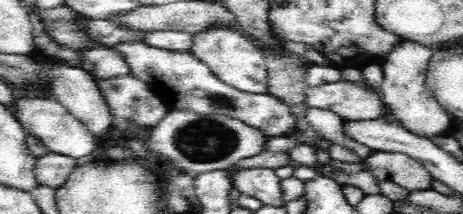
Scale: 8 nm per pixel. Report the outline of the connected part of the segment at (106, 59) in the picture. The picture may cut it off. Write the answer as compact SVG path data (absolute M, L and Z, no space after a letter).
M101 46L95 50L89 50L80 55L85 61L85 70L95 79L106 79L109 77L127 74L126 64L112 47Z

